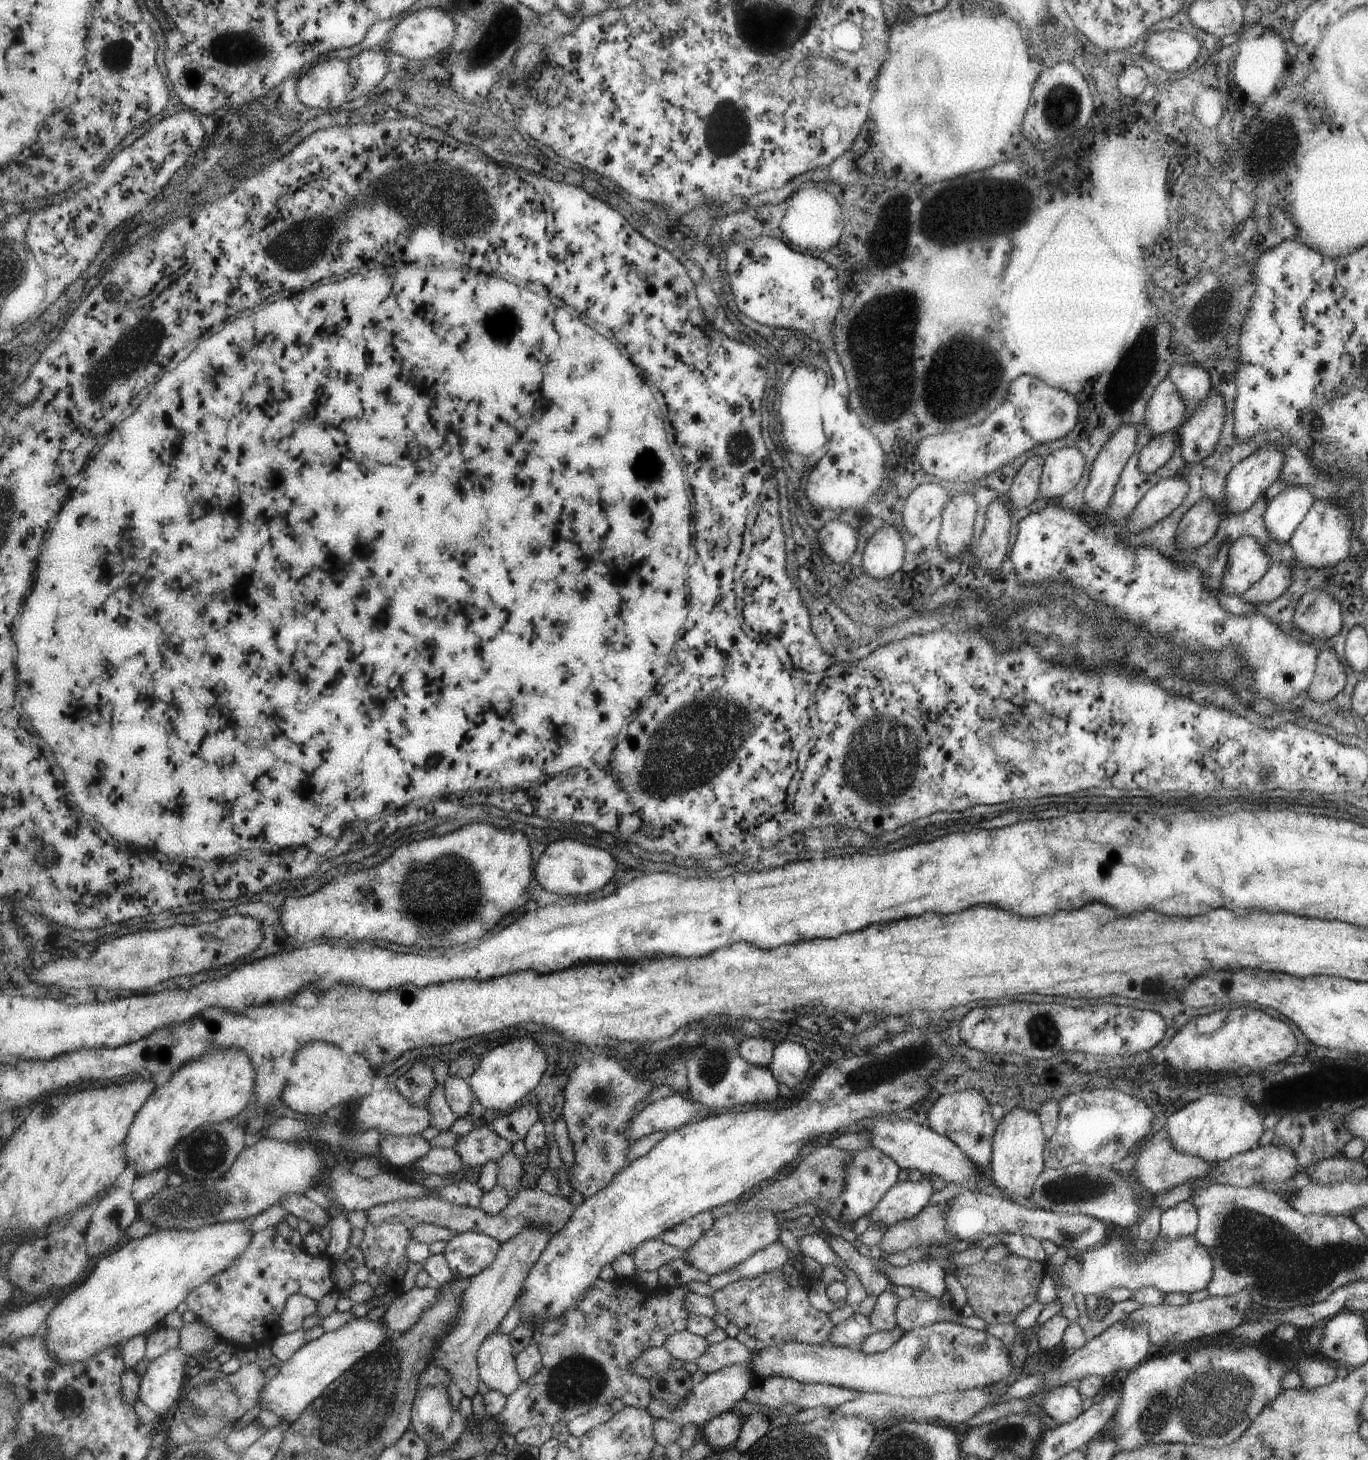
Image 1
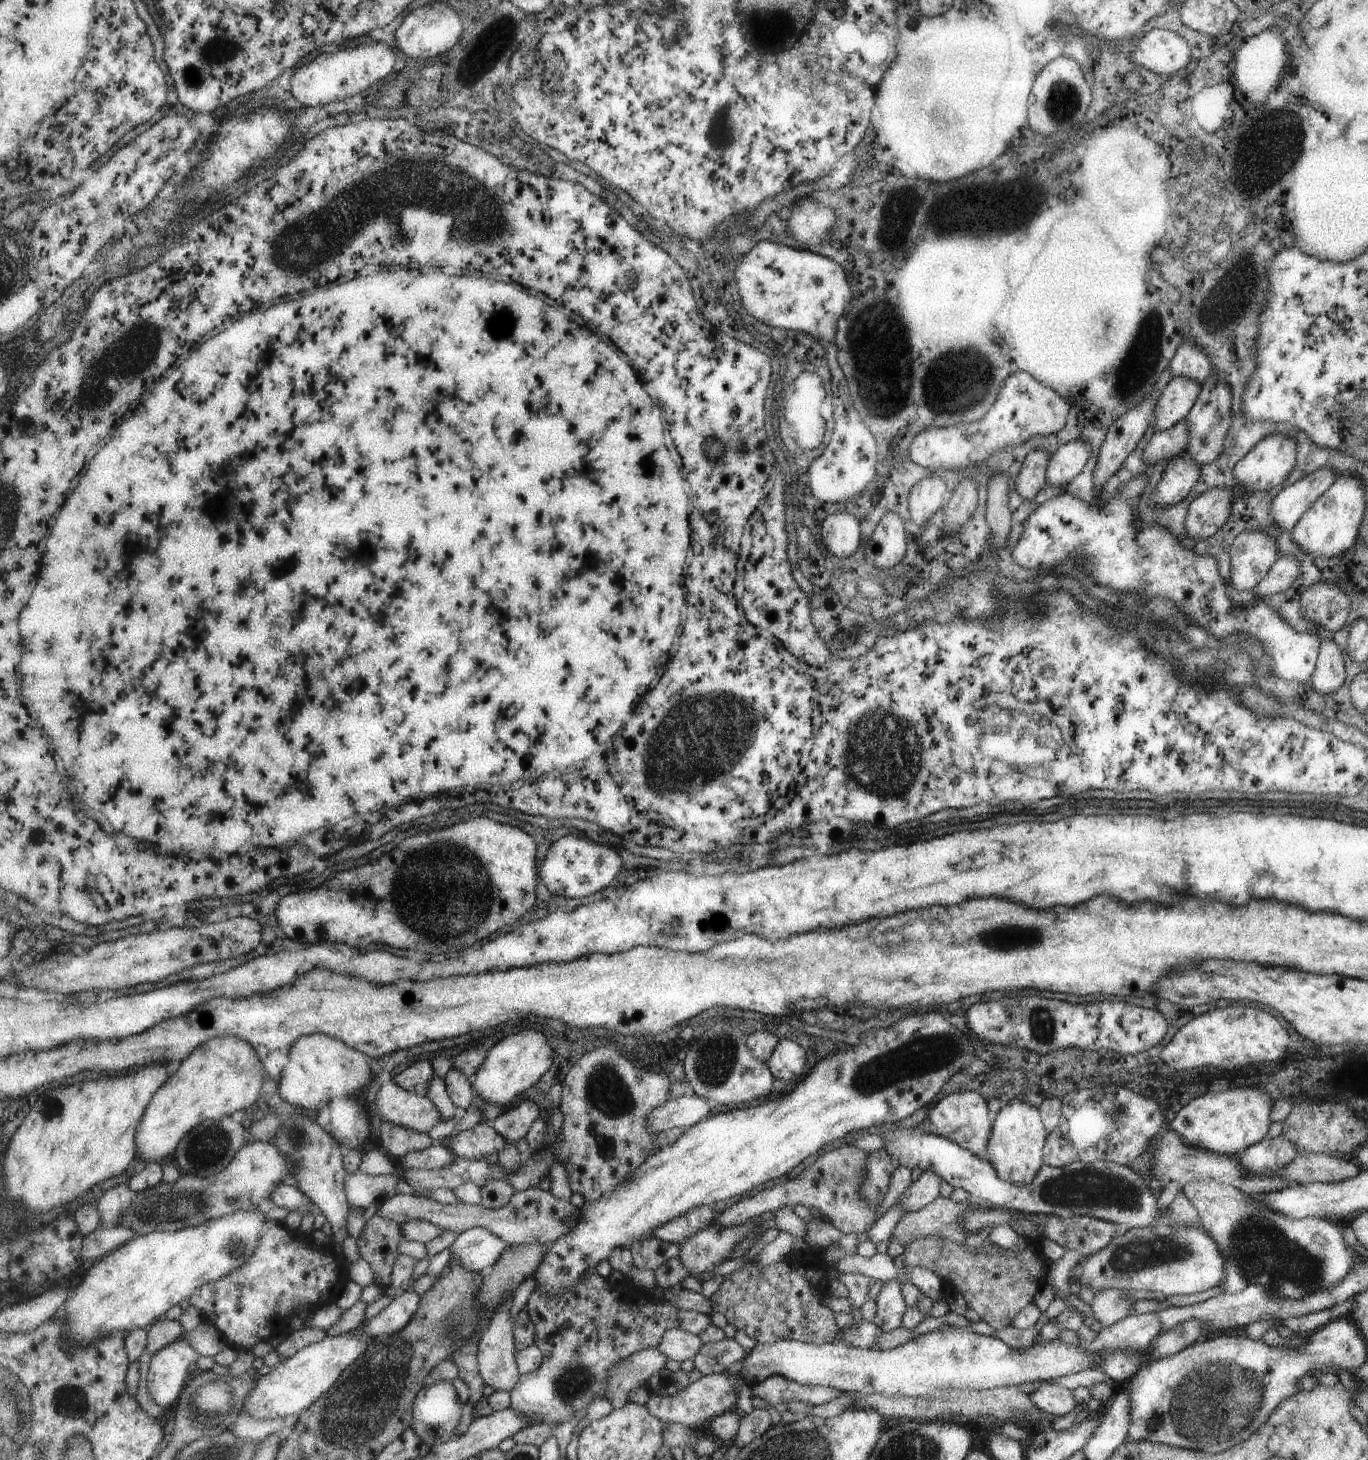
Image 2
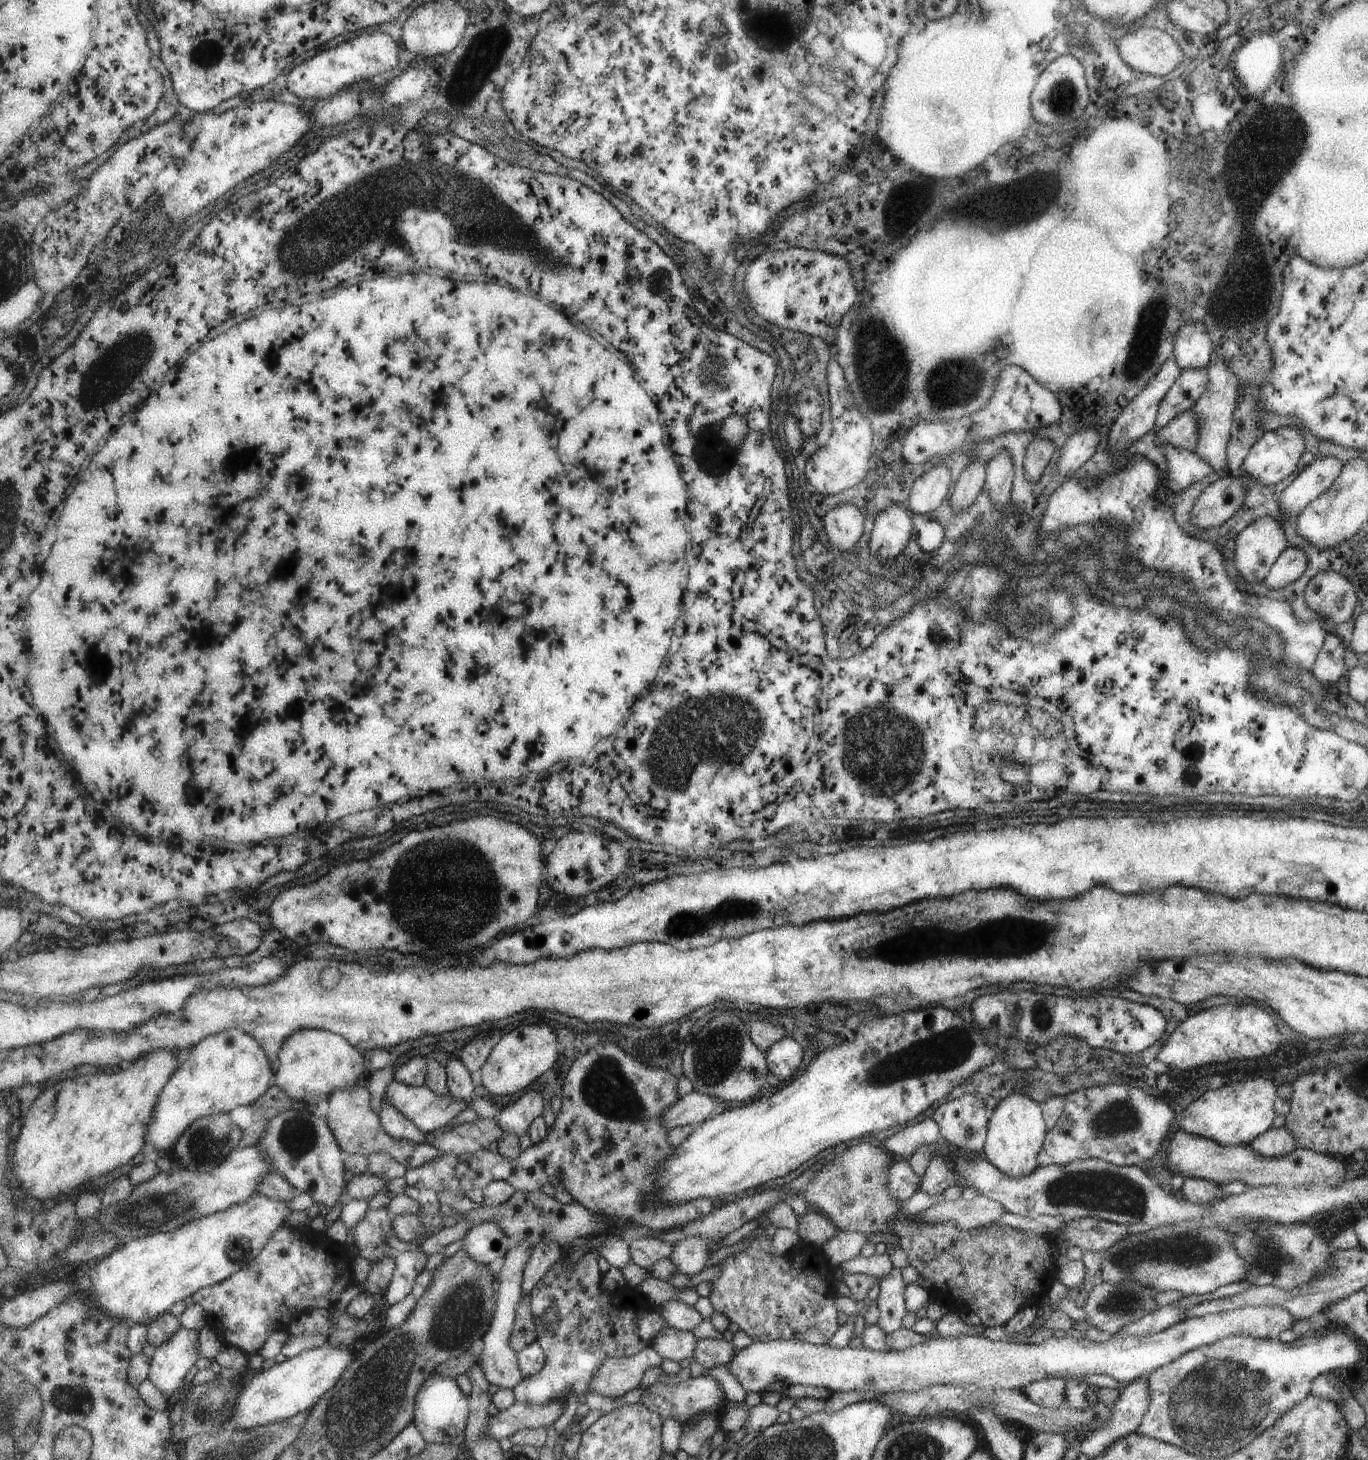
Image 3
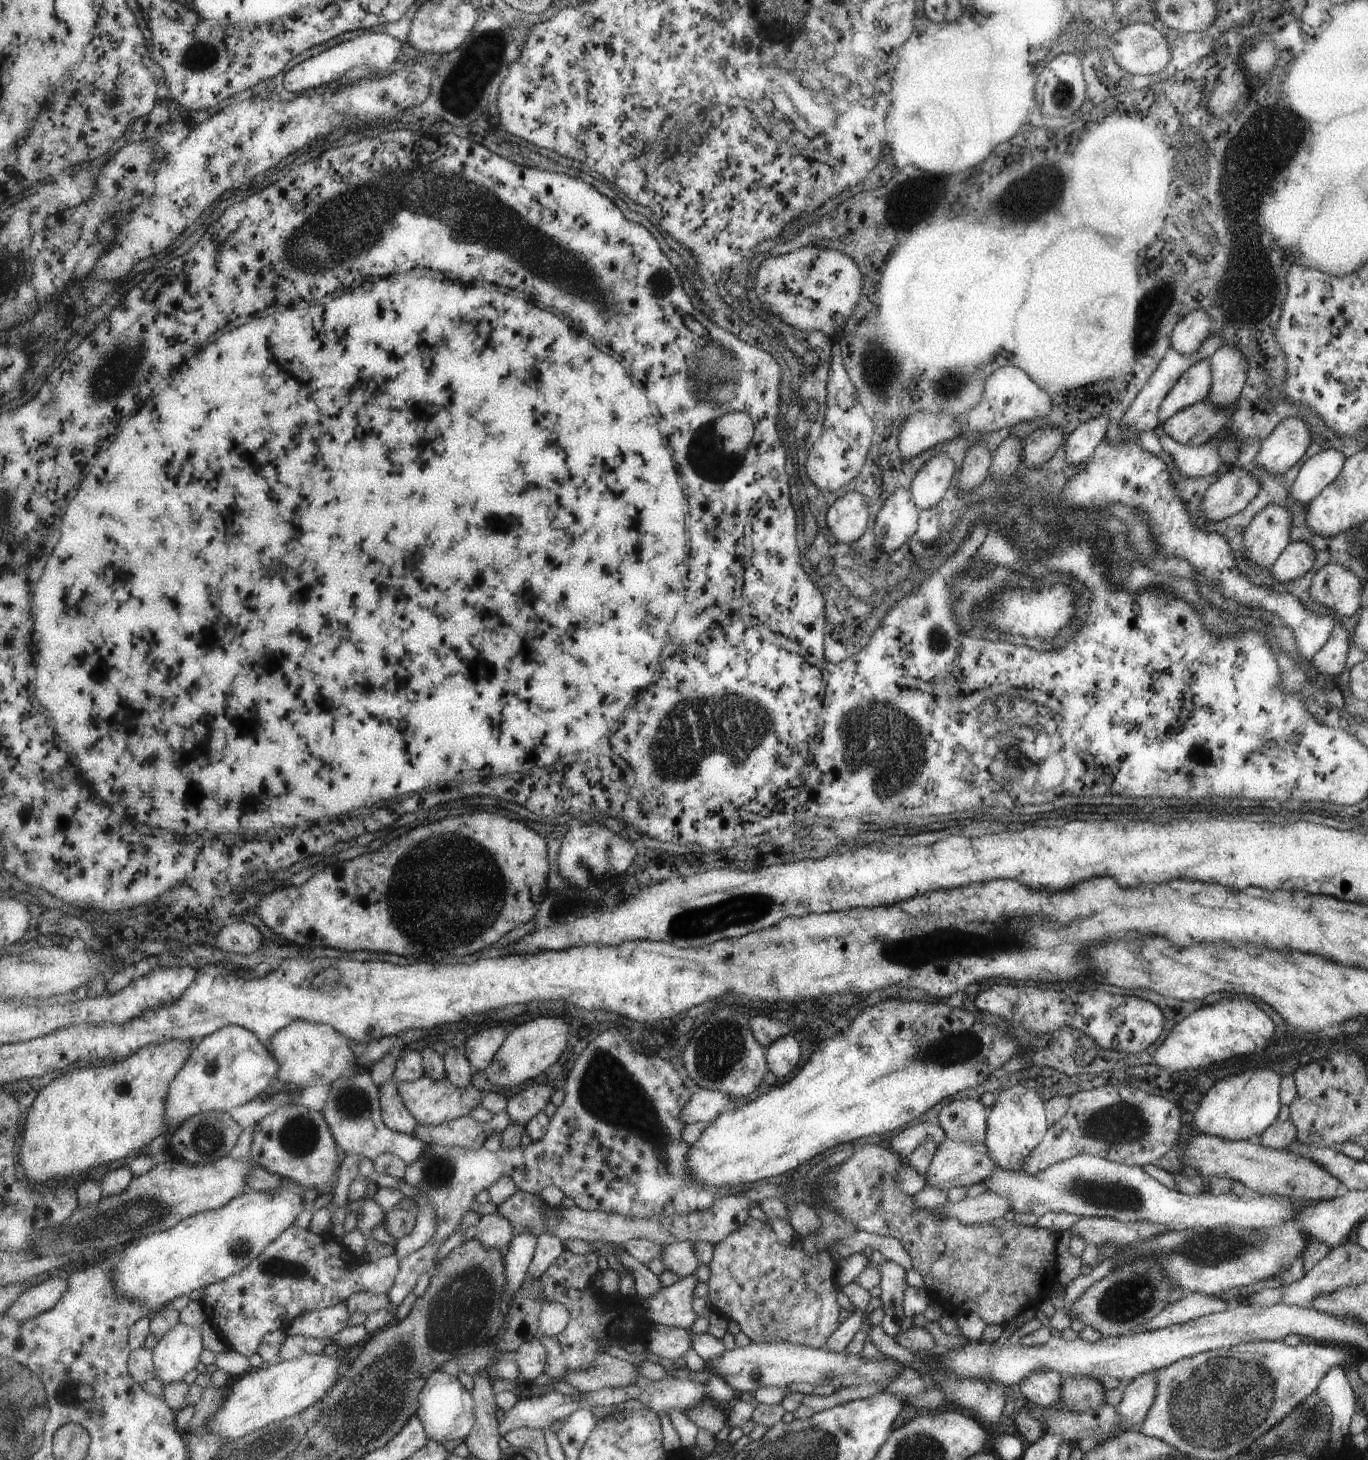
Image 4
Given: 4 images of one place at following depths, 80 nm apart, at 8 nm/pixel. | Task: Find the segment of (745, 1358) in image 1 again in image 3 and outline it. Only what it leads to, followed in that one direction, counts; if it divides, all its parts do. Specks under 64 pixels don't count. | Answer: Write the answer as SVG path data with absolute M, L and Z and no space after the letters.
M723 1338L699 1339L694 1360L702 1366L703 1370L718 1366L727 1367L737 1352L739 1350L733 1348L733 1344Z

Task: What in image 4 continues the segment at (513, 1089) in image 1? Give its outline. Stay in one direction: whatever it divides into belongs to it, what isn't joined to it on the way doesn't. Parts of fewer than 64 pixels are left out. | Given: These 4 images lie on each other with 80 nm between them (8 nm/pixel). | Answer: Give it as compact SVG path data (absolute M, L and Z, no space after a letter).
M541 1016L521 1024L513 1029L499 1052L495 1054L493 1062L485 1070L487 1080L503 1089L507 1087L519 1086L523 1082L533 1083L535 1076L545 1072L547 1068L553 1066L561 1054L565 1052L569 1044L569 1022L559 1016Z

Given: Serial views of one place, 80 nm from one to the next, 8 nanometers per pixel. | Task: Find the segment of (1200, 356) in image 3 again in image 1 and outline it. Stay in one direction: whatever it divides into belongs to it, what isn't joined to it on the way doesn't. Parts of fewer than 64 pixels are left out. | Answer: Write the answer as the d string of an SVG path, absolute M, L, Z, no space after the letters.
M1183 361L1170 368L1168 377L1186 404L1187 418L1195 405L1207 396L1211 386L1209 375L1202 366Z

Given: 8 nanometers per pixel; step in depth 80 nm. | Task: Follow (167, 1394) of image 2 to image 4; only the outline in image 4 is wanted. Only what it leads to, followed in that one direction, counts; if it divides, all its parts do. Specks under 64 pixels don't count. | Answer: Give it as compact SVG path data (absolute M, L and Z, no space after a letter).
M177 1324L159 1340L153 1350L155 1376L163 1384L182 1381L187 1372L197 1368L204 1350L201 1329Z

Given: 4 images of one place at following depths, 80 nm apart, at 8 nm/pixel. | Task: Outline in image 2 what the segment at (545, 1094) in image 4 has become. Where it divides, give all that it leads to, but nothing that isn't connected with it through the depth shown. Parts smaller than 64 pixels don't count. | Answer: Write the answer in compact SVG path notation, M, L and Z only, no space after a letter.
M530 1098L522 1100L517 1106L503 1112L492 1125L510 1142L517 1142L526 1138L529 1129L539 1118L541 1108Z

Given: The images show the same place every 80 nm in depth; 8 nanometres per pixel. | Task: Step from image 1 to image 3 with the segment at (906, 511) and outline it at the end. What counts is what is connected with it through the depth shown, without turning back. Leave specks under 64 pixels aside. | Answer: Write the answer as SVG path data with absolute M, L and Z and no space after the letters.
M937 463L911 486L911 502L907 504L907 509L913 514L922 515L937 508L951 488L950 480L948 466Z

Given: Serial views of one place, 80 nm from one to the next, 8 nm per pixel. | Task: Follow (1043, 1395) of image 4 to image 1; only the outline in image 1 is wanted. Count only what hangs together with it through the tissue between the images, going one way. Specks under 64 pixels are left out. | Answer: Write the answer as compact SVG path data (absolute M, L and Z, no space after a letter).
M1065 1384L1061 1388L1051 1388L1047 1396L1041 1400L1045 1413L1056 1424L1071 1422L1082 1414L1082 1396L1073 1384Z

